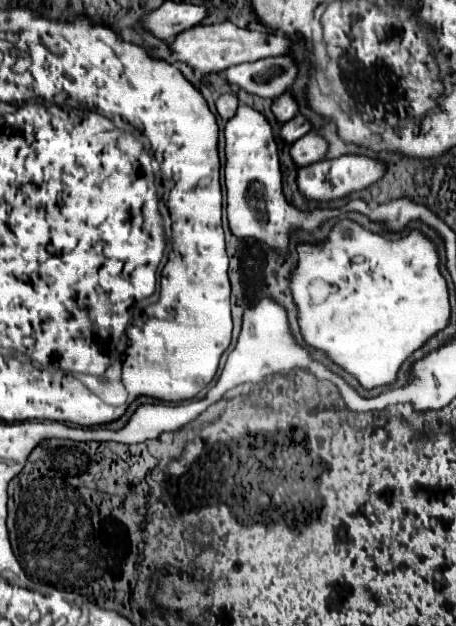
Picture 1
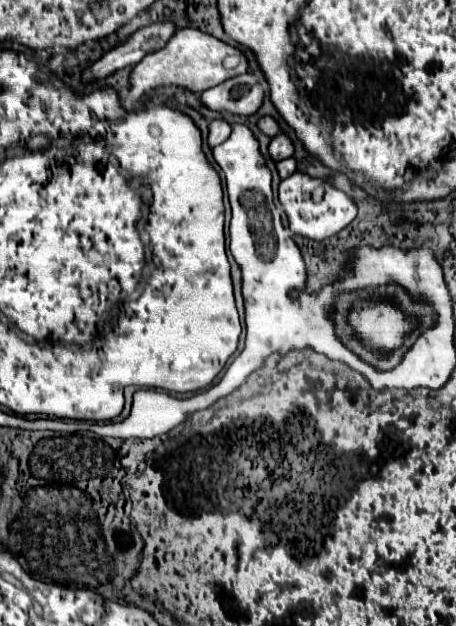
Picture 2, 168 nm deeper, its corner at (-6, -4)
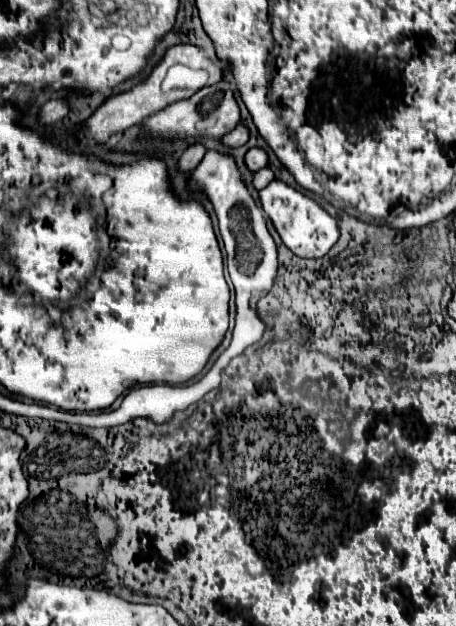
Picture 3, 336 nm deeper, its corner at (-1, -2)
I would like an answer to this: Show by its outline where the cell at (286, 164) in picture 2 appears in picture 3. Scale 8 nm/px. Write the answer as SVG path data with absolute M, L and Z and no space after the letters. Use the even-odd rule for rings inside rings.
M262 168L262 170L258 170L258 172L254 174L254 178L252 178L252 186L254 186L256 190L262 190L272 178L274 178L272 170L270 170L270 168Z

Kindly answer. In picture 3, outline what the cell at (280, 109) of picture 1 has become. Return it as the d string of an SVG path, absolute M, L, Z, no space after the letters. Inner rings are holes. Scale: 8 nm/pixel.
M238 124L230 134L222 136L220 142L222 142L224 146L228 146L228 148L240 148L240 146L246 144L246 140L248 140L248 130Z

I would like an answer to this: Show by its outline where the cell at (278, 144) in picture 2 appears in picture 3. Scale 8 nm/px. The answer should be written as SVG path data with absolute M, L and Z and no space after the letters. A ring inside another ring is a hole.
M250 148L248 152L246 152L246 156L244 156L244 164L246 164L246 168L250 170L250 172L258 172L260 168L264 168L266 166L266 152L264 150L260 150L260 148Z

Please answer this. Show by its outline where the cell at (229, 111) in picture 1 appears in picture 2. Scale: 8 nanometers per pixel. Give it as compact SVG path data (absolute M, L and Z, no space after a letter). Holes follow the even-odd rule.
M215 118L209 124L209 146L217 146L225 142L231 134L231 124L225 118Z

